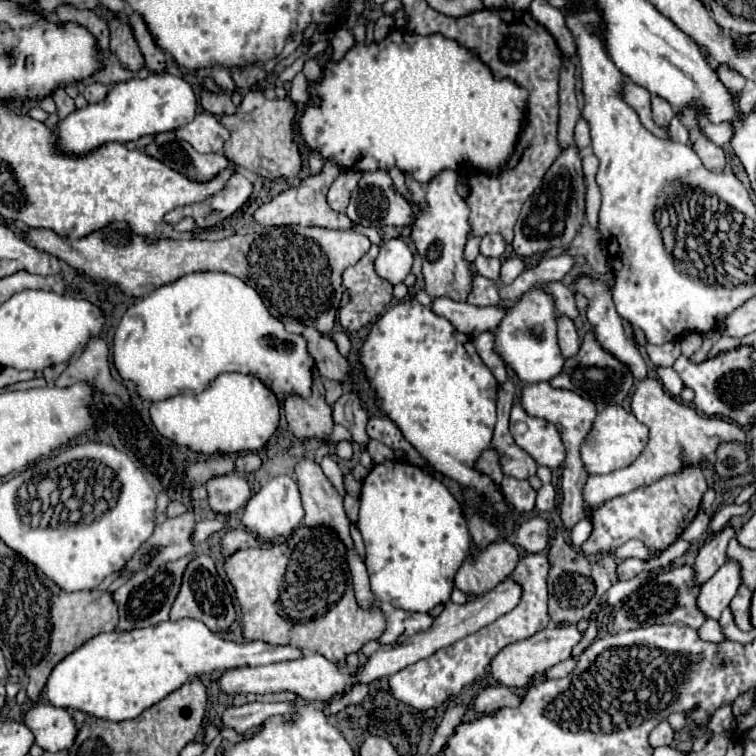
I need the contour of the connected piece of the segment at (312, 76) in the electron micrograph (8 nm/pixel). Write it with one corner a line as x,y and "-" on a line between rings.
308,60
306,64
304,64
304,76
310,80
310,82
320,82
322,80
322,68
318,66
318,62
316,60

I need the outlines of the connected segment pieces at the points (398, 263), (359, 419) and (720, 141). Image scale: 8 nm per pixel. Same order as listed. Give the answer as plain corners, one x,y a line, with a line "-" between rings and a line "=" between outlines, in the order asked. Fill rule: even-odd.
392,238
380,244
380,254
376,258
378,276
386,278
392,284
400,284
412,268
412,250
400,238
=
344,392
342,398
334,404
332,416
336,424
342,424
344,428
350,430
352,440
360,446
366,446
370,442
370,436
366,434
366,422
368,416
360,406
360,398
354,392
=
704,122
704,132
706,136
718,144
718,146
724,146
730,142
732,138
732,128
734,124
732,122
722,122
722,124
712,124
712,122

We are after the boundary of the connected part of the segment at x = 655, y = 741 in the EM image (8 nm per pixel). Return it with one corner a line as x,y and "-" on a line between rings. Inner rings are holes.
662,720
662,722
650,732
650,736
648,736
652,748
656,748
656,746
670,746
670,744
672,744
672,738
674,738
674,730
670,728
670,724
668,724
666,720

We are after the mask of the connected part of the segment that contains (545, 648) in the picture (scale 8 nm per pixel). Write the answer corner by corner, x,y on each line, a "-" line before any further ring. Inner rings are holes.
564,624
564,626
546,626
544,630
536,632
534,636
512,642
506,648
502,648
490,664
494,680
498,680
502,686
514,686
514,688
524,688
536,674
544,672
546,668
552,668
554,664
570,658
572,648
582,640
582,632
578,630
576,624

